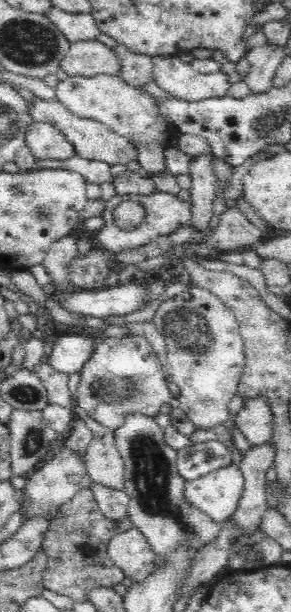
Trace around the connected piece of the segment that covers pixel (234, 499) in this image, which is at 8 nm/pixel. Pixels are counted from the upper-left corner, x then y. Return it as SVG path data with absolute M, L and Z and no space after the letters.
M234 463L194 480L185 480L186 502L206 513L214 522L224 523L239 505L245 478Z

